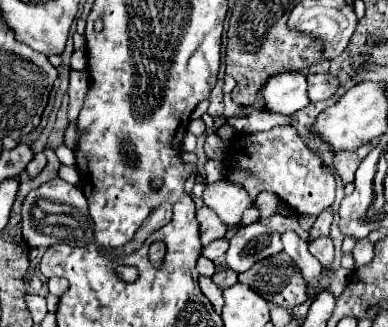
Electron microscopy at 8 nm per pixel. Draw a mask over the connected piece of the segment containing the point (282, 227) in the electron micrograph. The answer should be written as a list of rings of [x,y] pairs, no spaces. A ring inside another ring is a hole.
[[[276,214],[268,219],[260,218],[259,222],[261,222],[262,224],[265,224],[265,226],[267,226],[268,228],[271,228],[272,230],[278,231],[280,234],[283,234],[284,232],[288,230],[293,230],[306,243],[310,242],[309,233],[300,227],[297,217],[294,217],[294,216],[284,217],[280,214]]]

